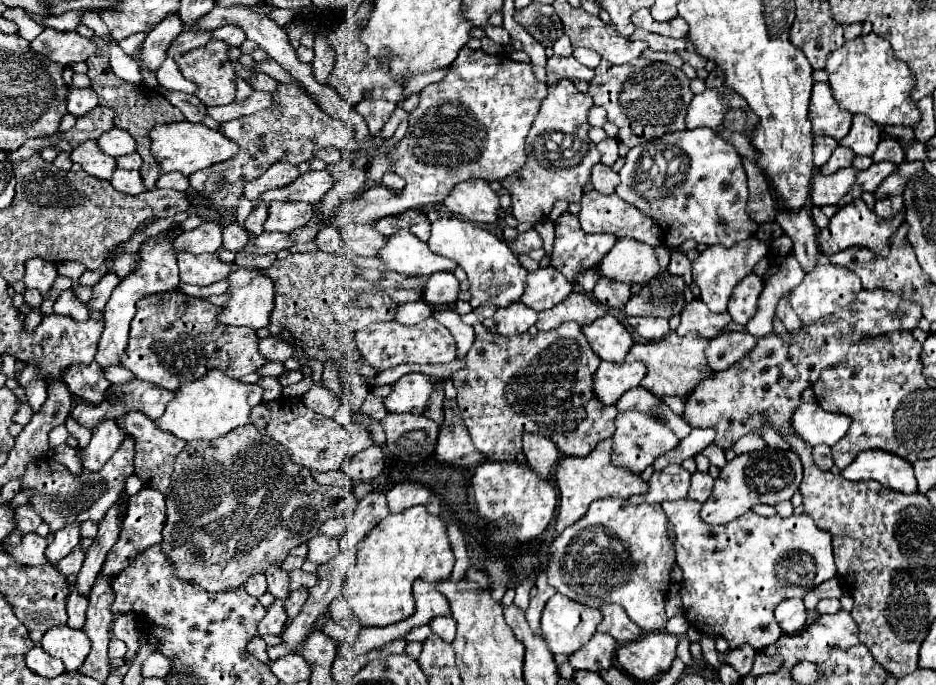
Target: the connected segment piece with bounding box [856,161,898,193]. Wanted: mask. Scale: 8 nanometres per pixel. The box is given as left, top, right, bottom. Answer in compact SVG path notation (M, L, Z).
M888 161L874 163L866 171L858 171L858 175L856 175L856 187L860 189L860 193L866 193L866 191L872 193L890 173L894 173L894 169L898 169L898 167L892 165L892 163L888 163Z

